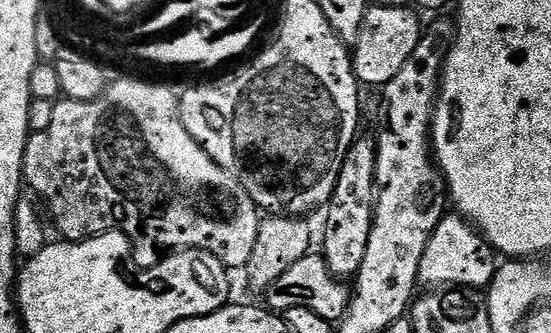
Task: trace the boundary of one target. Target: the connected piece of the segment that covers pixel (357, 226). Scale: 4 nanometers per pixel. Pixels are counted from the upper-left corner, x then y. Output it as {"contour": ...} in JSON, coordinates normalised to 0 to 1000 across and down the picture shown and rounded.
{"contour":[[[650,411],[633,447],[633,462],[619,508],[619,526],[608,553],[608,577],[588,634],[592,643],[586,772],[599,817],[621,841],[646,838],[652,805],[659,805],[659,769],[666,769],[666,721],[673,721],[677,640],[684,622],[682,477],[682,411]]]}

